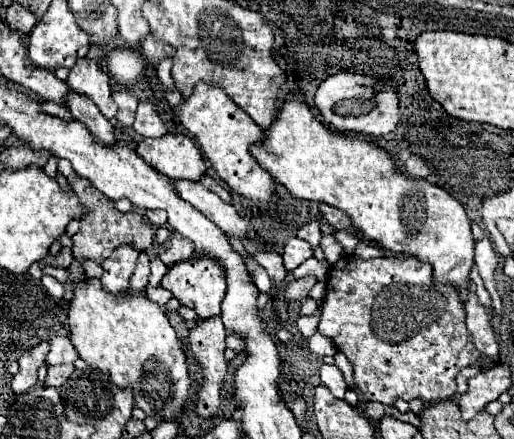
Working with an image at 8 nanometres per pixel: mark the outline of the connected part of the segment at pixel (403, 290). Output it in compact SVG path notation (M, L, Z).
M343 256L331 268L331 272L329 272L329 278L327 278L327 296L325 298L327 298L327 302L325 302L323 312L321 312L319 332L323 336L331 338L335 342L337 350L343 352L347 356L347 360L353 364L353 368L355 368L355 384L357 384L357 388L363 392L363 396L367 400L389 404L389 406L395 402L395 398L401 398L405 402L409 402L413 398L419 398L425 404L447 400L447 398L451 398L457 392L455 376L465 366L475 364L479 360L479 356L481 356L479 350L473 344L471 334L467 332L467 326L465 326L465 308L463 308L463 302L459 298L459 292L451 284L439 284L439 282L435 282L433 280L433 268L431 268L431 264L421 262L421 260L413 258L413 256L385 256L385 258L371 258L371 260L361 260L357 256Z

